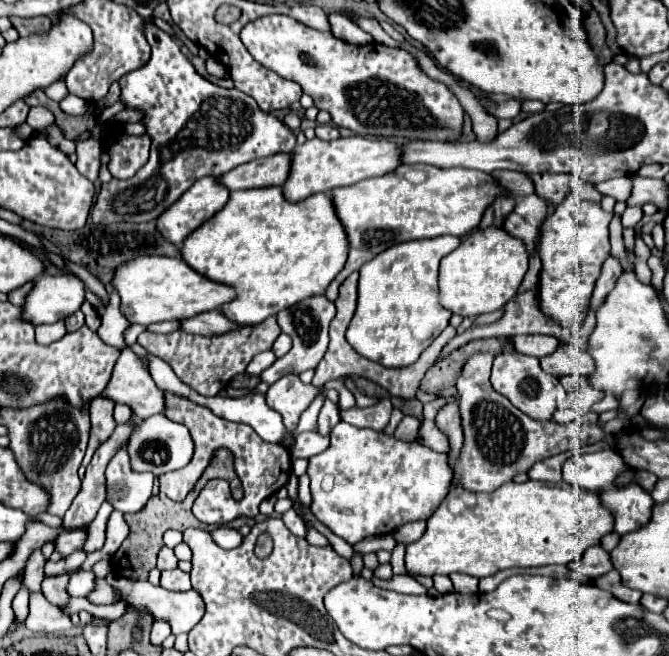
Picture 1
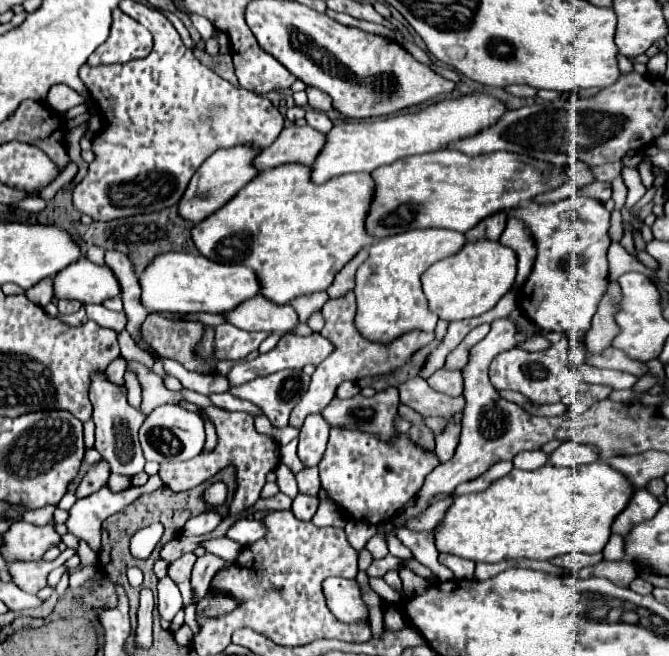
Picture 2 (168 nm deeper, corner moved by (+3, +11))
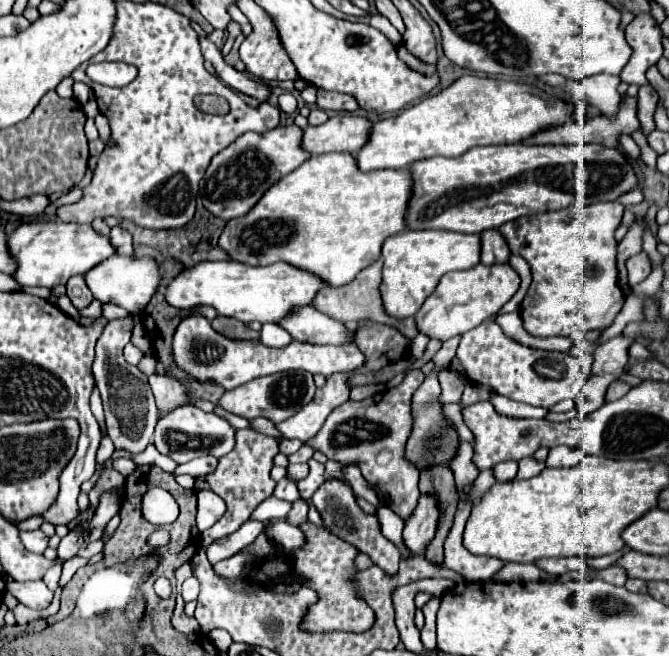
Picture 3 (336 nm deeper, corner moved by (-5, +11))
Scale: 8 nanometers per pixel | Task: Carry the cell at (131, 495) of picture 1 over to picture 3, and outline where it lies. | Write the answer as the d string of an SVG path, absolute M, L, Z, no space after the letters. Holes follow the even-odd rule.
M127 314L125 318L109 320L97 340L95 360L93 360L93 376L97 380L97 386L99 386L101 398L103 398L107 434L113 440L115 448L125 448L133 454L143 452L151 444L153 430L159 420L155 396L145 380L147 376L137 366L127 364L123 358L123 348L131 340L131 332L133 332L135 322L137 320L133 314Z

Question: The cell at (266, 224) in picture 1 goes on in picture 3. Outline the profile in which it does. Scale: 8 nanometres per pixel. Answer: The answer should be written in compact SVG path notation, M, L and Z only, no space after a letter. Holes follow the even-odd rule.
M349 152L313 156L283 180L279 180L273 188L269 188L249 214L237 220L229 220L223 236L219 238L219 246L223 246L227 254L237 262L267 266L283 260L287 264L295 264L323 276L331 286L349 284L361 270L379 258L381 244L387 236L407 230L405 212L413 194L411 182L413 178L407 168L361 172L357 158Z

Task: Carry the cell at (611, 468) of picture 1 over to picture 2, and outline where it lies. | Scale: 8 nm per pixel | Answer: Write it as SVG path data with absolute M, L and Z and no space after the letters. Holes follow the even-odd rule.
M573 440L563 442L553 454L549 454L549 462L553 466L581 466L581 464L593 464L601 460L597 446L581 446Z

